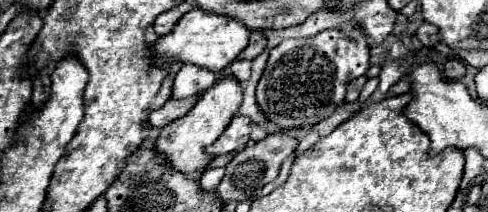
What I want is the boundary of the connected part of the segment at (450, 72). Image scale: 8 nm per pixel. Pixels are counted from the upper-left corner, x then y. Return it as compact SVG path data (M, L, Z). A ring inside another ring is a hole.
M447 60L447 62L445 62L443 76L445 76L447 80L457 80L457 78L461 78L461 76L465 74L465 70L467 70L465 62L461 62L461 60Z

